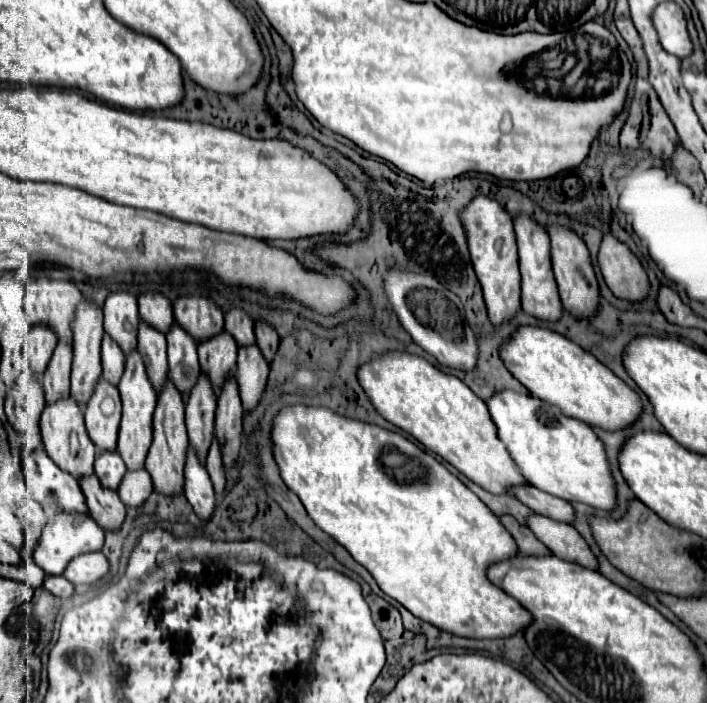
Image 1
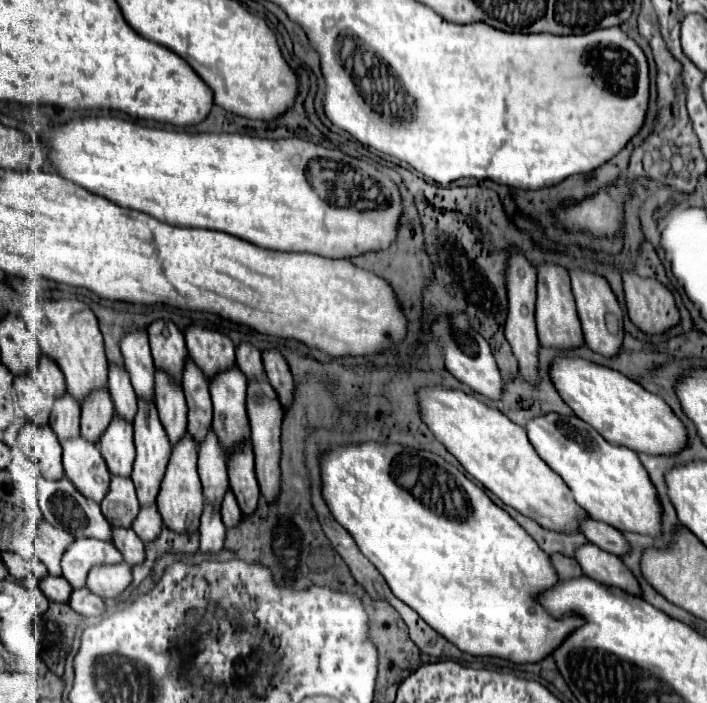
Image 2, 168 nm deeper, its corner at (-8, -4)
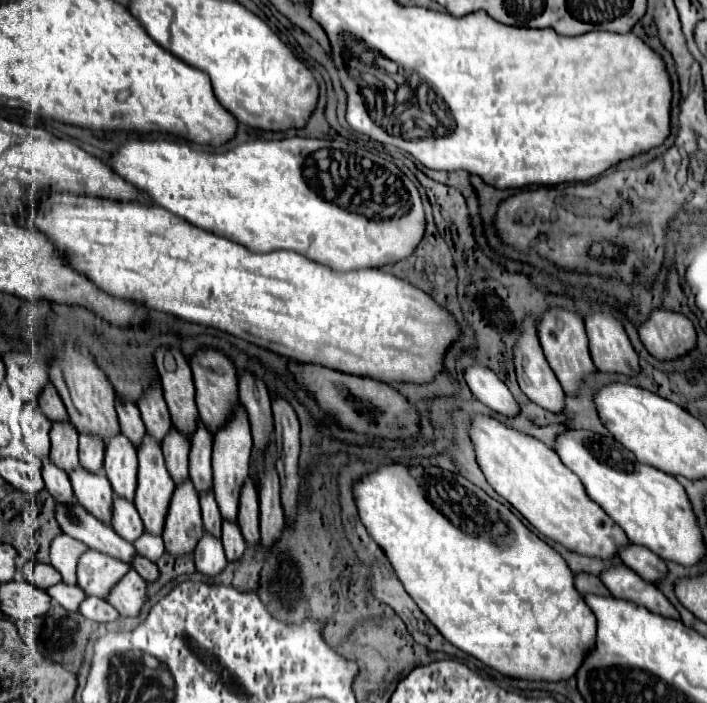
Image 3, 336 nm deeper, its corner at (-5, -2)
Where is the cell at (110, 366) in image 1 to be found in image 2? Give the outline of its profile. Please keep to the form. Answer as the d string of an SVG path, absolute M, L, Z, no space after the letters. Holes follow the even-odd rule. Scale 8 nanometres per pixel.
M110 364L108 368L108 392L112 396L116 414L132 422L136 414L136 392L128 380L128 370L124 364Z

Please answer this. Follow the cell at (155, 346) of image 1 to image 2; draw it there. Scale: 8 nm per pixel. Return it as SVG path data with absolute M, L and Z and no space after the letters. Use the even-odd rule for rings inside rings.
M156 368L156 408L160 414L160 422L168 432L172 444L180 440L186 432L186 402L180 384L172 384L172 376L168 372L160 372Z

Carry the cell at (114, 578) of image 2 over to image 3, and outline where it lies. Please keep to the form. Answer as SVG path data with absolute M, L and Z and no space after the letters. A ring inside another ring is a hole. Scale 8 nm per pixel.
M131 568L125 578L111 590L107 602L117 608L121 616L137 618L141 614L141 608L149 600L147 596L147 582Z

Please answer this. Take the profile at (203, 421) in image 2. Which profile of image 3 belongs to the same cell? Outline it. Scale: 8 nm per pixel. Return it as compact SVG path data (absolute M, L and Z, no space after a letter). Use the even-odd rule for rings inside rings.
M201 422L191 438L191 452L189 452L189 476L199 494L205 494L205 490L209 490L209 486L213 484L211 450L213 450L213 438Z

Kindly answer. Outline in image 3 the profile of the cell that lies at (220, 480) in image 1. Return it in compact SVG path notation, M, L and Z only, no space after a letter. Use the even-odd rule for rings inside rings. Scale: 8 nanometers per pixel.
M223 522L221 544L225 546L225 556L229 562L235 562L245 552L245 540L243 540L241 530L235 522Z

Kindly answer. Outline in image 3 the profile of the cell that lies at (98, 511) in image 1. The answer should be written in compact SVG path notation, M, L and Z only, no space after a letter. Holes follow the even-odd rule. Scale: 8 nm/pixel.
M135 556L135 560L133 560L133 568L139 572L139 576L145 580L145 582L155 582L157 578L159 578L159 570L157 570L157 564L153 564L153 562L149 562L147 558L143 558L143 556Z

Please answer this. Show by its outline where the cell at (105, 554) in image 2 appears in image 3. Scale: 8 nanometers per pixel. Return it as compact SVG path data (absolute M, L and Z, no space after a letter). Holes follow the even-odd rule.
M87 550L77 566L77 584L83 588L87 596L107 598L109 590L129 572L131 566L111 558L107 554L99 554L95 550Z

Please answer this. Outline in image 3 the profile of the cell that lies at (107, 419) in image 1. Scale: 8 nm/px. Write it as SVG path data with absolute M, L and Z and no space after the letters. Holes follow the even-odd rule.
M119 434L105 446L105 466L103 466L115 494L133 502L137 490L137 450L131 442Z

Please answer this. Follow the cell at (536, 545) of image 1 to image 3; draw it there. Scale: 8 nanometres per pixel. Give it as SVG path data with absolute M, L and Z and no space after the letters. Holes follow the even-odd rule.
M577 574L575 576L575 586L581 594L601 594L601 596L611 596L609 590L605 590L605 584L591 574Z

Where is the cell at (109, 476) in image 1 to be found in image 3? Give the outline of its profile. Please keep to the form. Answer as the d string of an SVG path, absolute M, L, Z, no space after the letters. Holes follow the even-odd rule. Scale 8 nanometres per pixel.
M117 498L113 504L113 530L127 542L135 542L145 530L133 502Z

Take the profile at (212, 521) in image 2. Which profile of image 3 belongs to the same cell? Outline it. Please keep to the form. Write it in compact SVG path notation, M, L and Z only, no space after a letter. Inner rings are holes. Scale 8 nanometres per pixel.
M205 534L199 540L193 556L195 556L197 572L201 572L205 576L217 576L227 566L227 558L225 558L221 540L217 540L217 538L209 536L209 534Z

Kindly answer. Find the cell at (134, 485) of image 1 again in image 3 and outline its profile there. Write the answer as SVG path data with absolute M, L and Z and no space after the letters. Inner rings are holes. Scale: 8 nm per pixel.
M147 532L135 542L135 548L137 548L137 554L141 554L143 558L149 558L151 562L157 562L157 558L161 558L161 554L165 552L163 540Z

